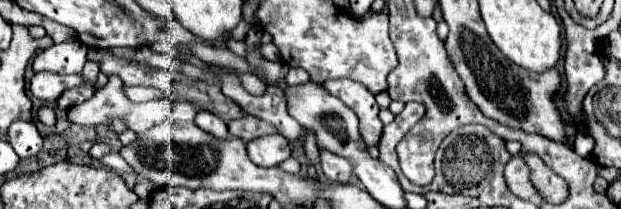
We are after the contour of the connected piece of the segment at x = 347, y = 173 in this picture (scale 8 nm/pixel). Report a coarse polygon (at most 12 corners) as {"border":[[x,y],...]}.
{"border":[[321,150],[321,170],[329,180],[347,184],[351,160]]}

